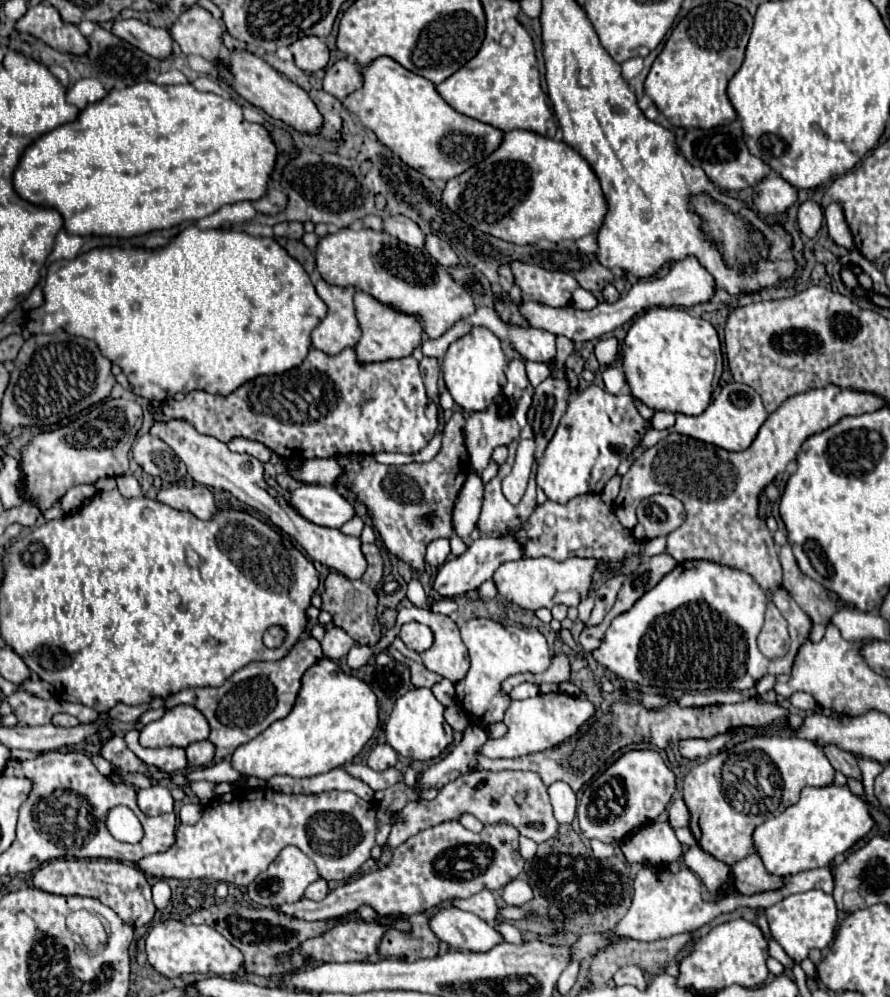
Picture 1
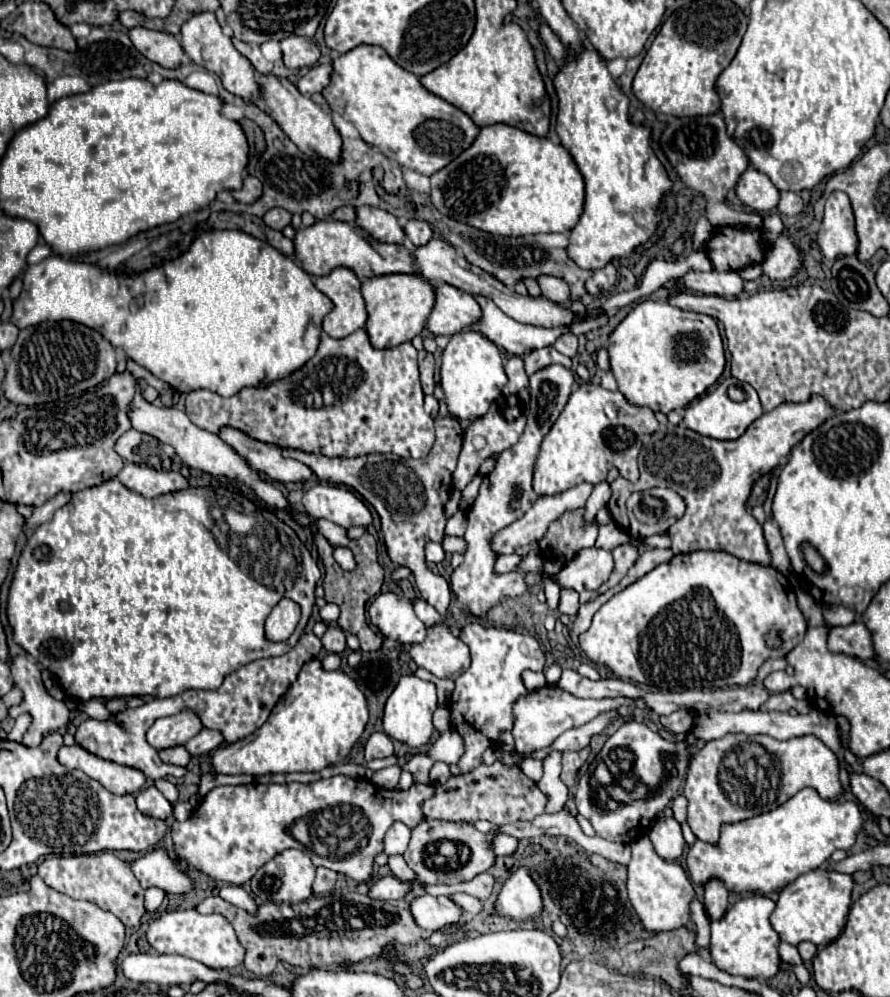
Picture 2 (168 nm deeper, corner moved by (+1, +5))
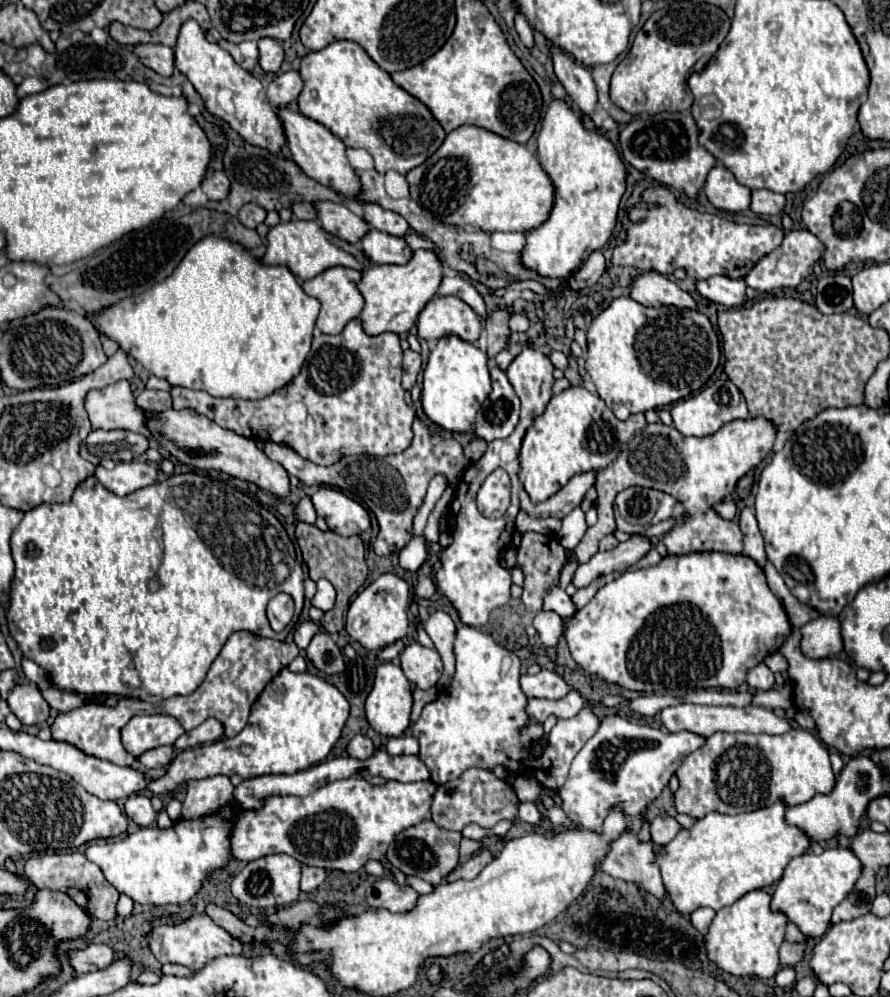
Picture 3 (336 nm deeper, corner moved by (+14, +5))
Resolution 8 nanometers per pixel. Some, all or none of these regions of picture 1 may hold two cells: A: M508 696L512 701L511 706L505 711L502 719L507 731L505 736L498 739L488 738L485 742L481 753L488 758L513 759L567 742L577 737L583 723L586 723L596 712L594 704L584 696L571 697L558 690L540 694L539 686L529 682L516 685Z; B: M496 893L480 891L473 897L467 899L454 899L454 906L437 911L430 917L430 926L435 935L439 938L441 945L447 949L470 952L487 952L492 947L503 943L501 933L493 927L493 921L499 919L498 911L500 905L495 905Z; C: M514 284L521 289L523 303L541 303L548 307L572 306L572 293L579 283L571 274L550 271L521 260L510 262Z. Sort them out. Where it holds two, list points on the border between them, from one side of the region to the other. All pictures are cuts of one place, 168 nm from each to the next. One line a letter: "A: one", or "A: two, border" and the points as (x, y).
A: two, border (540, 694), (526, 698), (512, 701)
B: two, border (454, 906), (474, 913), (491, 924)
C: one

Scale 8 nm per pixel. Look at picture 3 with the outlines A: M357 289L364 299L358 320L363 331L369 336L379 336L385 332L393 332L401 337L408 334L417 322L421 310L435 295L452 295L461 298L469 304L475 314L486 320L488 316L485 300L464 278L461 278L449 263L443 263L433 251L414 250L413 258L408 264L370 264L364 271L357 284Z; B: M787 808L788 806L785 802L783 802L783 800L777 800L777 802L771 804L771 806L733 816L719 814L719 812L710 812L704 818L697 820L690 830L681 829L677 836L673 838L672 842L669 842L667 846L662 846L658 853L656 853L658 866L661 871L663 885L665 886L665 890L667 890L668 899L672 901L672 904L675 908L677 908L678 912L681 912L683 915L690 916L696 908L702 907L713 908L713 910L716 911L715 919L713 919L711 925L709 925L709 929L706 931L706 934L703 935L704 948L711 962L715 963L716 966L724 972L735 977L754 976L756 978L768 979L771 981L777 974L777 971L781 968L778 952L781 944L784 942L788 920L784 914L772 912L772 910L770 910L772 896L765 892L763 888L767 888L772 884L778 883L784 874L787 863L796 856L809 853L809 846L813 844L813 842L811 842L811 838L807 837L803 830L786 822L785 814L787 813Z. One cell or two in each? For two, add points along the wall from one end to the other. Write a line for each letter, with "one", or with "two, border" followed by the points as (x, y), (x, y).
A: two, border (443, 263), (441, 267), (442, 277), (437, 288), (439, 293)
B: two, border (762, 890), (753, 889), (730, 905), (725, 905), (716, 911)

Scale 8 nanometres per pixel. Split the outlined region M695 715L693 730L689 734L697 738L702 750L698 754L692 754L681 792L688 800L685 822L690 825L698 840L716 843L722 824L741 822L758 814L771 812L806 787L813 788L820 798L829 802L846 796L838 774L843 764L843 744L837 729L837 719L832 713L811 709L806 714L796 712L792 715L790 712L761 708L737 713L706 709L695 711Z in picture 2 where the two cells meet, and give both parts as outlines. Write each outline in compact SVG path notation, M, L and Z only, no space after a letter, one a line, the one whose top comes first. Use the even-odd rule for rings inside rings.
M706 709L706 710L697 710L695 711L696 717L694 718L694 726L693 730L690 730L689 734L692 734L697 738L698 744L702 745L705 742L710 742L722 737L725 737L728 733L743 733L746 735L757 735L764 734L767 736L771 736L771 738L776 738L776 740L790 740L790 738L797 738L799 736L807 736L812 735L816 736L816 738L820 739L830 750L833 750L837 754L837 757L842 758L842 749L843 744L841 744L841 735L839 730L837 729L837 719L832 716L832 713L826 714L826 712L822 712L821 710L811 709L811 712L806 714L795 713L792 715L790 712L779 712L778 710L742 710L737 713L726 713L714 709Z
M728 733L725 737L703 743L700 748L702 750L698 754L692 754L681 792L688 800L685 822L692 828L694 836L704 842L718 842L722 824L741 822L771 812L806 787L813 788L820 798L829 802L846 796L838 774L842 760L816 736L799 736L781 741L764 734Z

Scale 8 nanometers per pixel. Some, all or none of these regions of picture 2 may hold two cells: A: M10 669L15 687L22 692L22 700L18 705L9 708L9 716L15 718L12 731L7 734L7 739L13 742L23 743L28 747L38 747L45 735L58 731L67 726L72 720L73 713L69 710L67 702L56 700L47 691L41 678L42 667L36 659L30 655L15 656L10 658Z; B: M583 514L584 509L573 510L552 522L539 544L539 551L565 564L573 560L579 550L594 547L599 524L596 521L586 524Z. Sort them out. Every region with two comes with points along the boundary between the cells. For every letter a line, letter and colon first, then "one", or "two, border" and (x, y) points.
A: two, border (15, 718), (25, 712), (30, 716), (29, 726), (22, 737), (23, 742)
B: one

